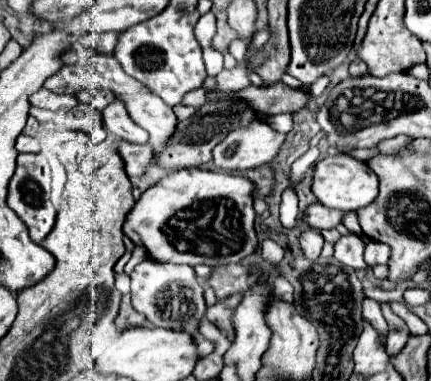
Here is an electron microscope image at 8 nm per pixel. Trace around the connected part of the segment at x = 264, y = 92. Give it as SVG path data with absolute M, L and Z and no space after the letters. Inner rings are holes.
M281 81L273 83L269 87L249 85L231 97L243 97L247 103L251 103L255 107L257 113L265 113L269 117L277 115L277 113L297 113L311 99L311 95L307 93L307 87L291 89Z

